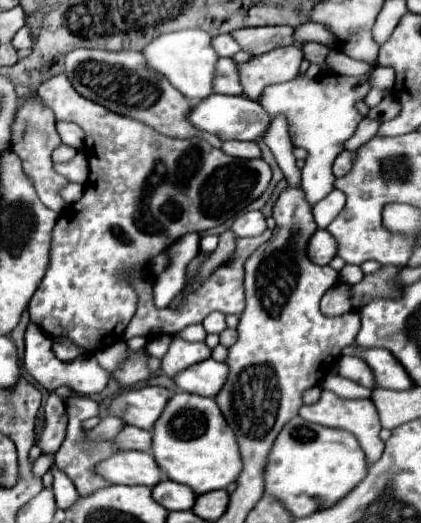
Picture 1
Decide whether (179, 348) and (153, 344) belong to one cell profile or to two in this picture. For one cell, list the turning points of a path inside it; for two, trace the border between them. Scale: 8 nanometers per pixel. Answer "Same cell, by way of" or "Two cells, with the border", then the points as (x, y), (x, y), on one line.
Two cells, with the border (161, 360), (163, 359), (163, 356), (168, 352), (172, 336)

